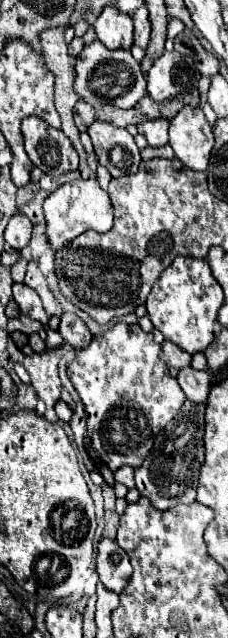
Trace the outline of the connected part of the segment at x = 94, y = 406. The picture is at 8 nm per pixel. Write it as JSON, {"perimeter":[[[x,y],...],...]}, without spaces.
{"perimeter":[[[119,322],[105,334],[93,336],[93,342],[79,350],[67,366],[67,376],[85,406],[91,448],[111,472],[121,466],[139,468],[155,436],[177,416],[185,402],[181,386],[169,374],[159,354],[161,346],[153,340],[151,332],[143,332],[137,324]]]}

